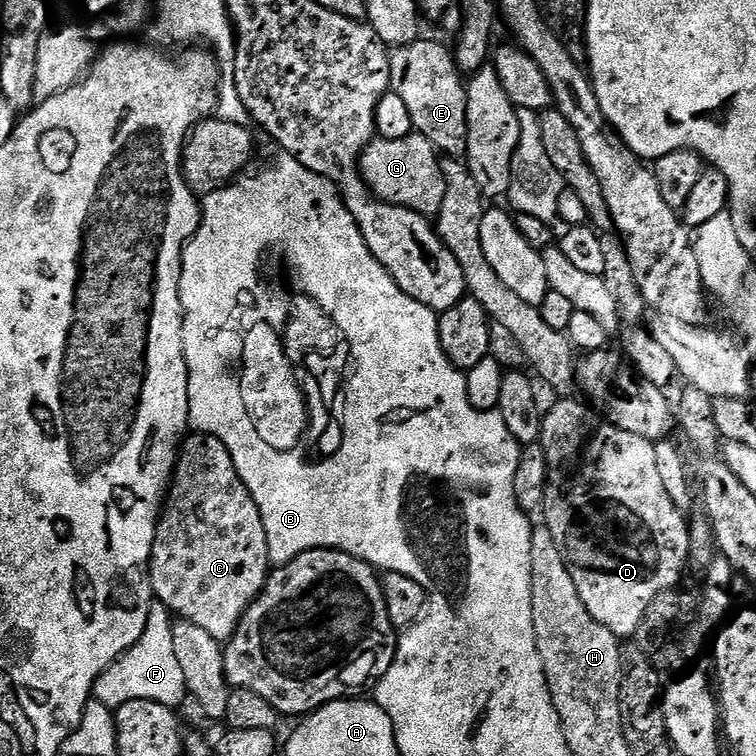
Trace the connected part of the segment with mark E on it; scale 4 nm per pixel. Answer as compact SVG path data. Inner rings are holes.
M421 38L412 44L395 49L390 59L392 88L396 97L404 103L404 109L408 111L411 127L419 135L425 136L445 157L446 155L452 156L448 158L463 157L468 151L468 90L465 77L456 66L455 55L449 49L447 52L438 41Z

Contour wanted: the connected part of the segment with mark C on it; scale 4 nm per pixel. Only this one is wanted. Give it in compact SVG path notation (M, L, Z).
M189 435L180 445L176 470L172 473L170 487L156 526L147 575L150 592L156 595L155 599L169 613L177 612L181 621L201 627L219 642L227 642L240 625L244 611L263 590L269 575L268 543L260 508L252 501L247 486L236 473L230 450L218 437Z

